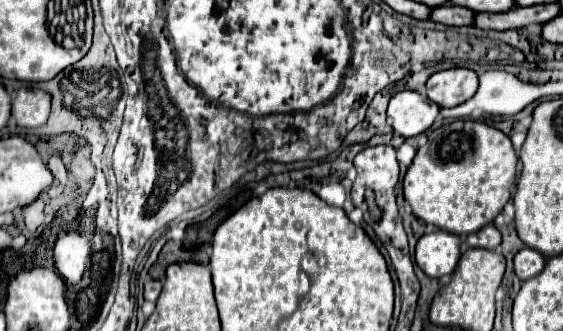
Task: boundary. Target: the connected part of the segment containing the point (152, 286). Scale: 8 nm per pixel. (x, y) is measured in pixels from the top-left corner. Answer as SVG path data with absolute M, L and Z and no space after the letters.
M150 280L144 286L144 298L147 301L156 302L162 291L162 283L159 280Z

